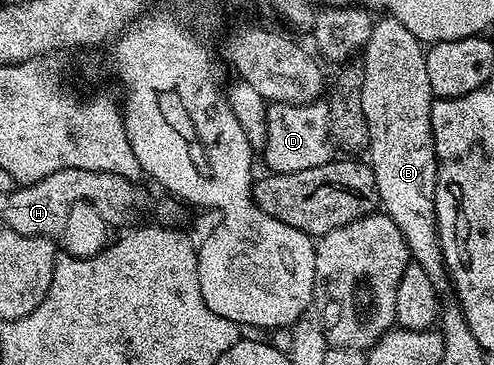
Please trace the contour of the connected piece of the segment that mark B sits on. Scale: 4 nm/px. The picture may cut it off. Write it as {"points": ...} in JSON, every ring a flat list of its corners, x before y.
{"points":[[381,16,374,21,373,31,363,51,363,116,367,116,369,148,367,161,375,172,375,184,381,197,380,209,403,232,409,246,412,261,431,276,431,284,439,292,450,289,449,271,445,269,445,257,437,238,437,213,435,212,435,188,437,187,437,153,431,132,431,108,435,101,431,92,431,79,427,76,426,47,418,42,399,20]]}

